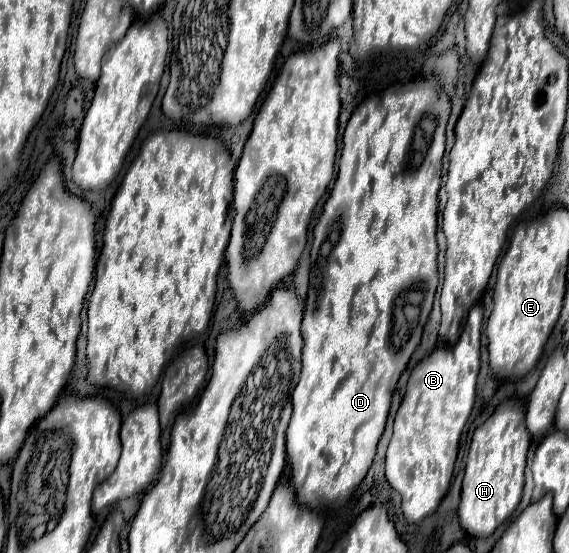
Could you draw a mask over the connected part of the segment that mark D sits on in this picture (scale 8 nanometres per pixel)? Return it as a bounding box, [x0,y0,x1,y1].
[287,75,451,508]

